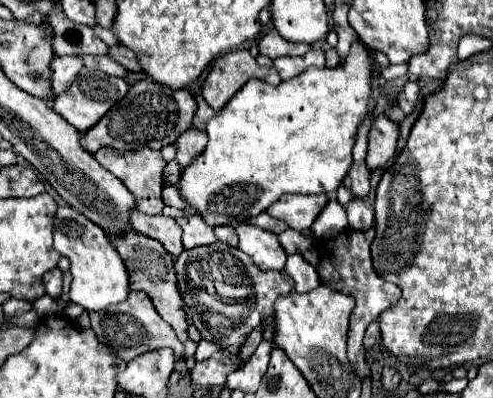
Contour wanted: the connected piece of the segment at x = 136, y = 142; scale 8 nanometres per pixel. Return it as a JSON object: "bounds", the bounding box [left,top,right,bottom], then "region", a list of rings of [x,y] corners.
{"bounds":[81,80,197,154],"region":[[[139,80],[129,88],[123,100],[119,100],[93,128],[81,136],[81,146],[91,154],[105,146],[115,150],[161,150],[163,146],[173,144],[185,130],[193,126],[195,112],[197,102],[189,90],[173,90],[153,80]]]}

